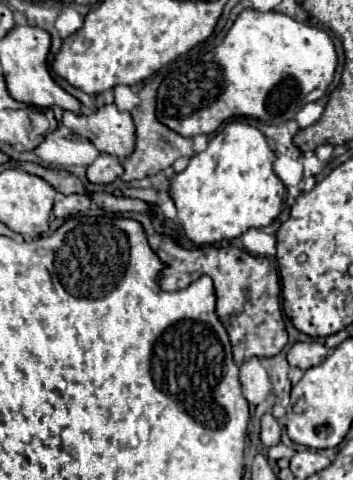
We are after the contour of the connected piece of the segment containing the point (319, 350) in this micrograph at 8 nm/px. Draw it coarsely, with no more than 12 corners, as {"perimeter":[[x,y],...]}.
{"perimeter":[[295,342],[291,366],[307,370],[321,364],[329,350],[321,342]]}

